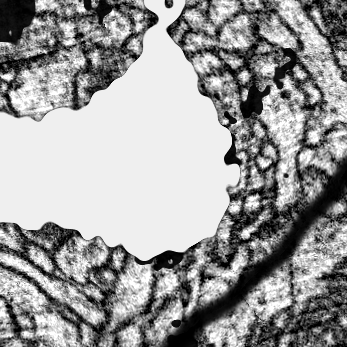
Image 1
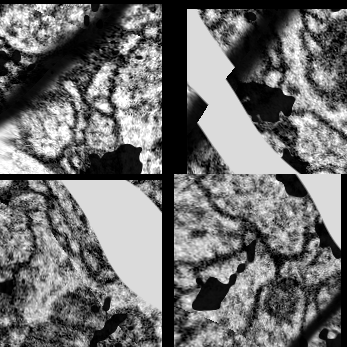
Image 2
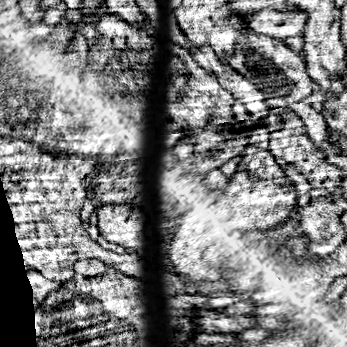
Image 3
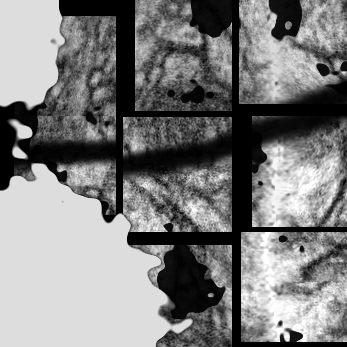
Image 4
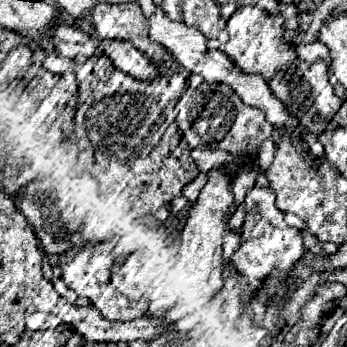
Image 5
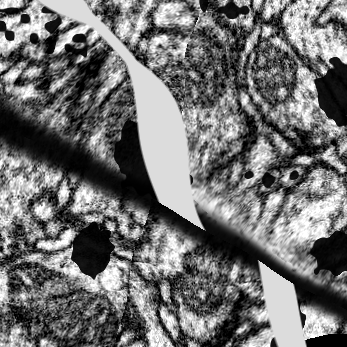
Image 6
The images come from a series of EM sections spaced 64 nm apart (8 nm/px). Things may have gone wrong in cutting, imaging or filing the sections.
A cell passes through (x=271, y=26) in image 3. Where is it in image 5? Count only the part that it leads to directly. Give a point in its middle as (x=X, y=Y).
(x=309, y=52)

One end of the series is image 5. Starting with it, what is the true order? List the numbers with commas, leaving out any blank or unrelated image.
5, 3, 6, 4, 2, 1

